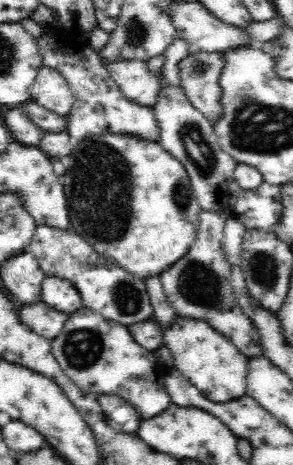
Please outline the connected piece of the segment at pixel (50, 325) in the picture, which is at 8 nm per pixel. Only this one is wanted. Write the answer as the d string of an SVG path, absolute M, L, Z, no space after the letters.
M43 302L35 304L18 304L19 318L33 332L45 339L54 339L63 330L70 313L64 313L47 306Z

